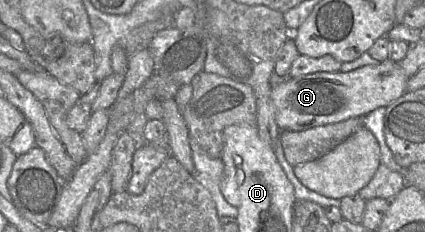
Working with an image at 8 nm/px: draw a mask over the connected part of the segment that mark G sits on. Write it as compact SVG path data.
M391 59L348 72L315 72L287 77L271 90L276 122L281 131L302 131L353 117L363 117L379 107L388 106L405 94L408 80L409 77L400 64Z

